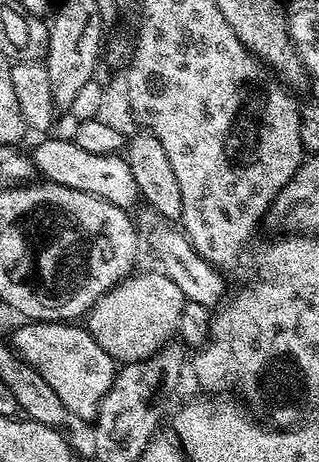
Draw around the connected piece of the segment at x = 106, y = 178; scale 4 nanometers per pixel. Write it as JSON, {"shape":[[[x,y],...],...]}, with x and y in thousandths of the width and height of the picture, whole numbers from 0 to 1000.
{"shape":[[[138,297],[113,320],[94,327],[100,353],[113,359],[116,372],[147,394],[179,396],[182,400],[207,400],[219,409],[245,409],[257,418],[282,418],[295,426],[320,426],[332,435],[345,435],[357,444],[392,452],[414,452],[423,439],[439,431],[439,411],[433,400],[420,400],[420,374],[408,374],[408,357],[398,342],[379,340],[373,333],[323,335],[320,331],[276,331],[263,323],[251,323],[223,299],[207,301],[150,301],[163,297]]]}

